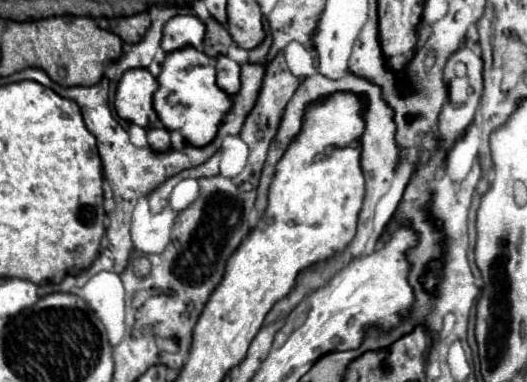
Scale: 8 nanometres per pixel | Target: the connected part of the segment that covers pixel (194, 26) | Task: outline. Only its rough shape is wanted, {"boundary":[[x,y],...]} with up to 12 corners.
{"boundary":[[174,16],[164,26],[162,50],[200,48],[204,22]]}

